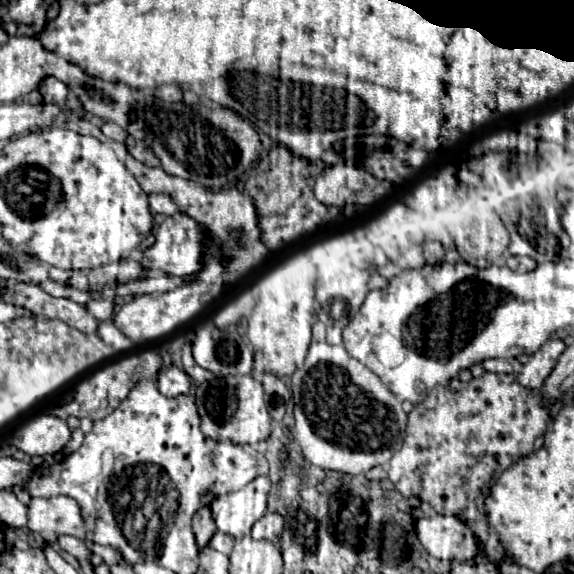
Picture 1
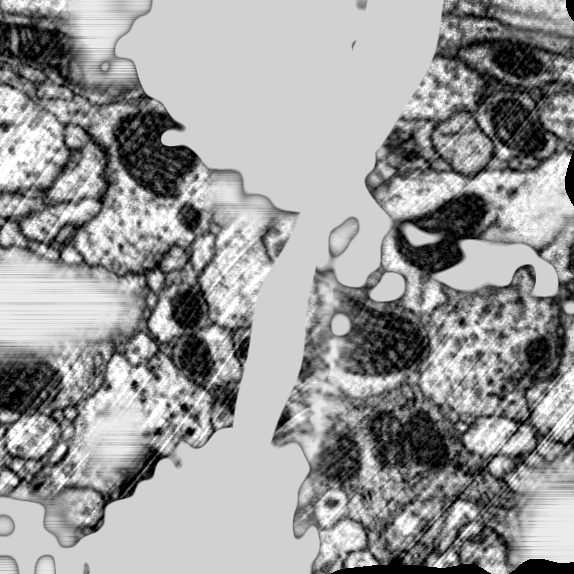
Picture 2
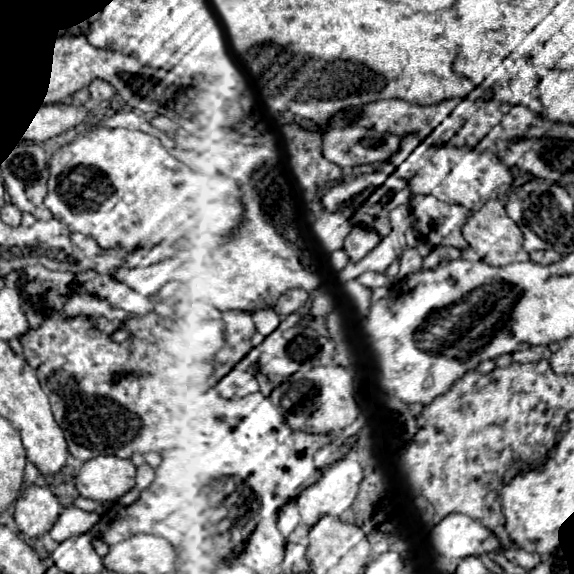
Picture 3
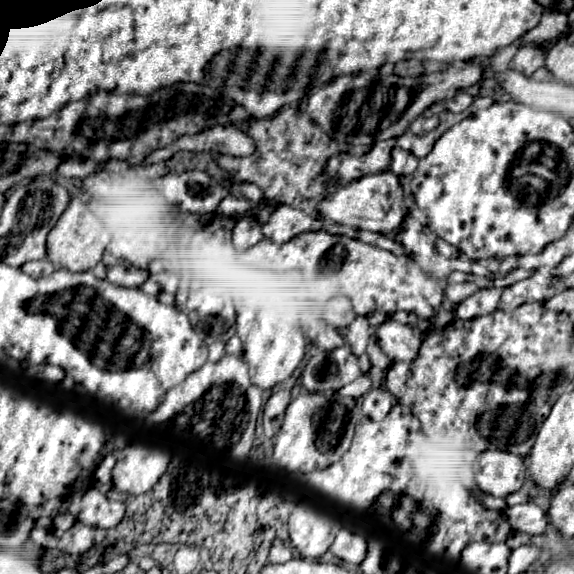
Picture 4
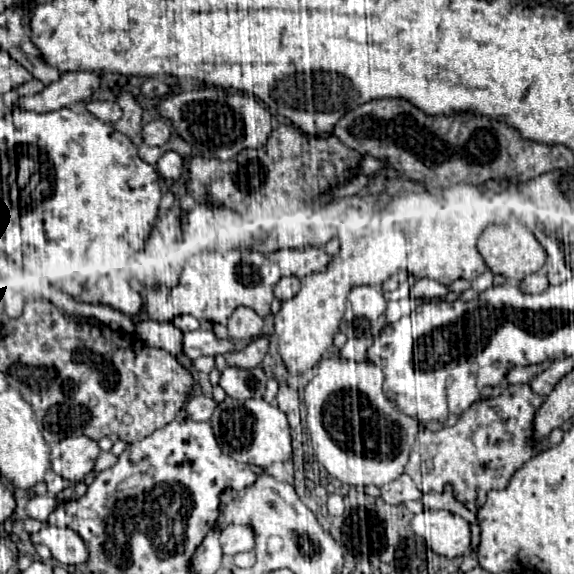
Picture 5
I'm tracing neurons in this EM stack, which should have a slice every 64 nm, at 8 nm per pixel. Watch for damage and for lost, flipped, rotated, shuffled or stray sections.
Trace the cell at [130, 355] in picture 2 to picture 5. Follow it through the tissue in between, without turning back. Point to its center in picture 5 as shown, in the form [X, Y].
[200, 408]

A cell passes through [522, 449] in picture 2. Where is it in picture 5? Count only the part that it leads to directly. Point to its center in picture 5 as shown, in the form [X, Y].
[448, 534]

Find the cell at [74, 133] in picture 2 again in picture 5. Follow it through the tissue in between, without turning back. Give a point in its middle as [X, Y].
[170, 166]

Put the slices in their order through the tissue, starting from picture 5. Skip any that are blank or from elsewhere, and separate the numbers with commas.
5, 4, 1, 3, 2

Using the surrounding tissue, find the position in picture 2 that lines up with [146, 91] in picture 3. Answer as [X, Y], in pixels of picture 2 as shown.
[8, 42]

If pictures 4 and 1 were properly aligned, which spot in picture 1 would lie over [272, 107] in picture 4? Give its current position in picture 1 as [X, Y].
[299, 147]

